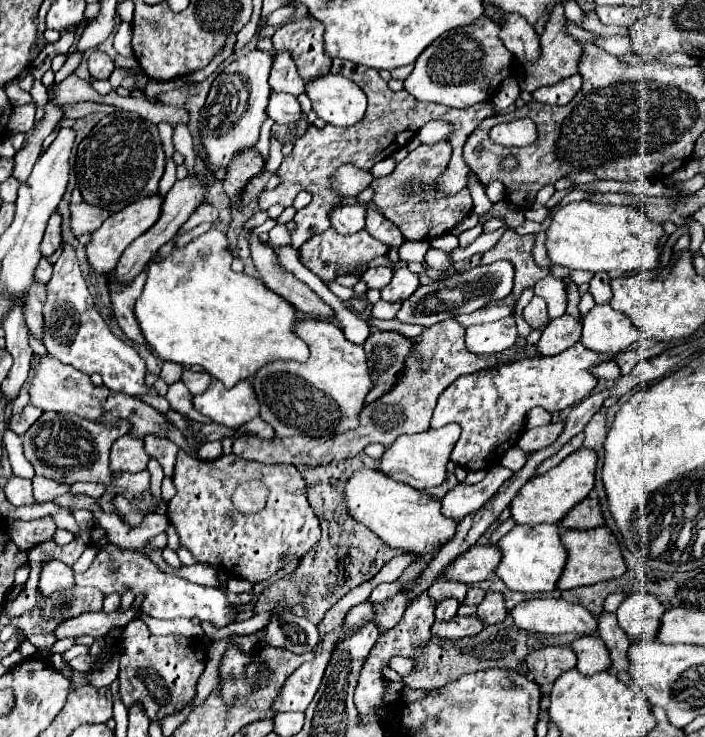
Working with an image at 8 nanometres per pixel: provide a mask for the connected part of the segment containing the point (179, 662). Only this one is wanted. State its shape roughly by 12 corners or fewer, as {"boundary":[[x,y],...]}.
{"boundary":[[130,621],[120,699],[150,721],[186,707],[206,667],[196,637]]}

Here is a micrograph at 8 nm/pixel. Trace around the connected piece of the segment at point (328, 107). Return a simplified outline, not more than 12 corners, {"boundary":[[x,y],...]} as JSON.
{"boundary":[[344,75],[308,81],[312,111],[330,125],[356,125],[366,95]]}

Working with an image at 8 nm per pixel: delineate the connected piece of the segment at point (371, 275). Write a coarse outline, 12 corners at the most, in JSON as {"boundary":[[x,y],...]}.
{"boundary":[[390,267],[366,269],[362,281],[368,289],[384,289],[392,279]]}

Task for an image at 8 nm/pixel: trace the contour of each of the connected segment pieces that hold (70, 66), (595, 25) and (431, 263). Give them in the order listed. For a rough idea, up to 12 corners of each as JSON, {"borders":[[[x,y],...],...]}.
{"borders":[[[73,52],[60,71],[55,73],[56,82],[61,82],[78,67],[82,53]],[[586,11],[580,27],[596,35],[626,35],[624,27],[604,25]],[[432,247],[425,254],[430,268],[446,270],[452,267],[448,254]]]}

